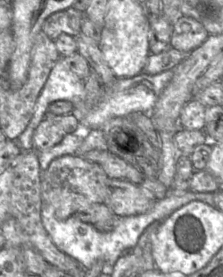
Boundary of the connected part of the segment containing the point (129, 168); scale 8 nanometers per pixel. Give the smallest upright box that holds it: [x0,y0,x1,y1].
[85,150,145,185]

